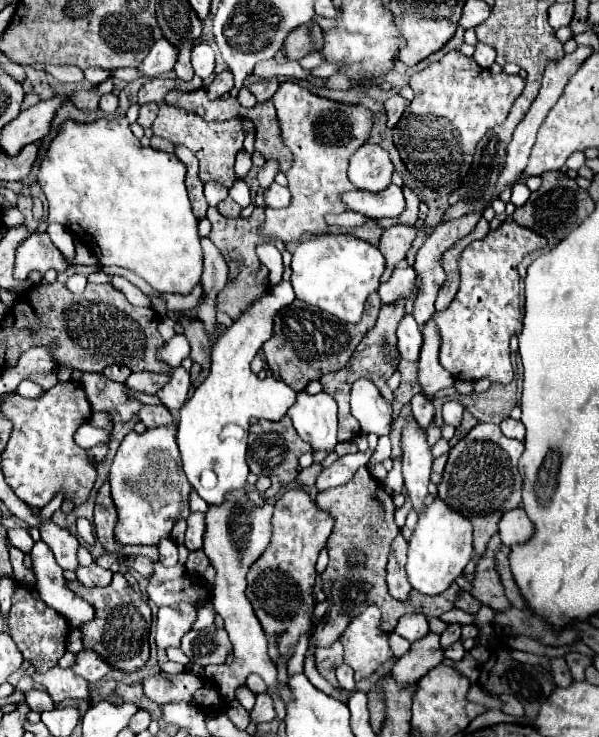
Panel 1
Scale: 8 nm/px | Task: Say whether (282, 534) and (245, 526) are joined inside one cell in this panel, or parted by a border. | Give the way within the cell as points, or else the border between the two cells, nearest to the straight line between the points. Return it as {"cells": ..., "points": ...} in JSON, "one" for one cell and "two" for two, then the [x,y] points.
{"cells":"two","points":[[247,583],[246,576],[251,565],[261,556],[261,553],[265,551],[271,540],[271,519],[274,513],[273,501]]}

